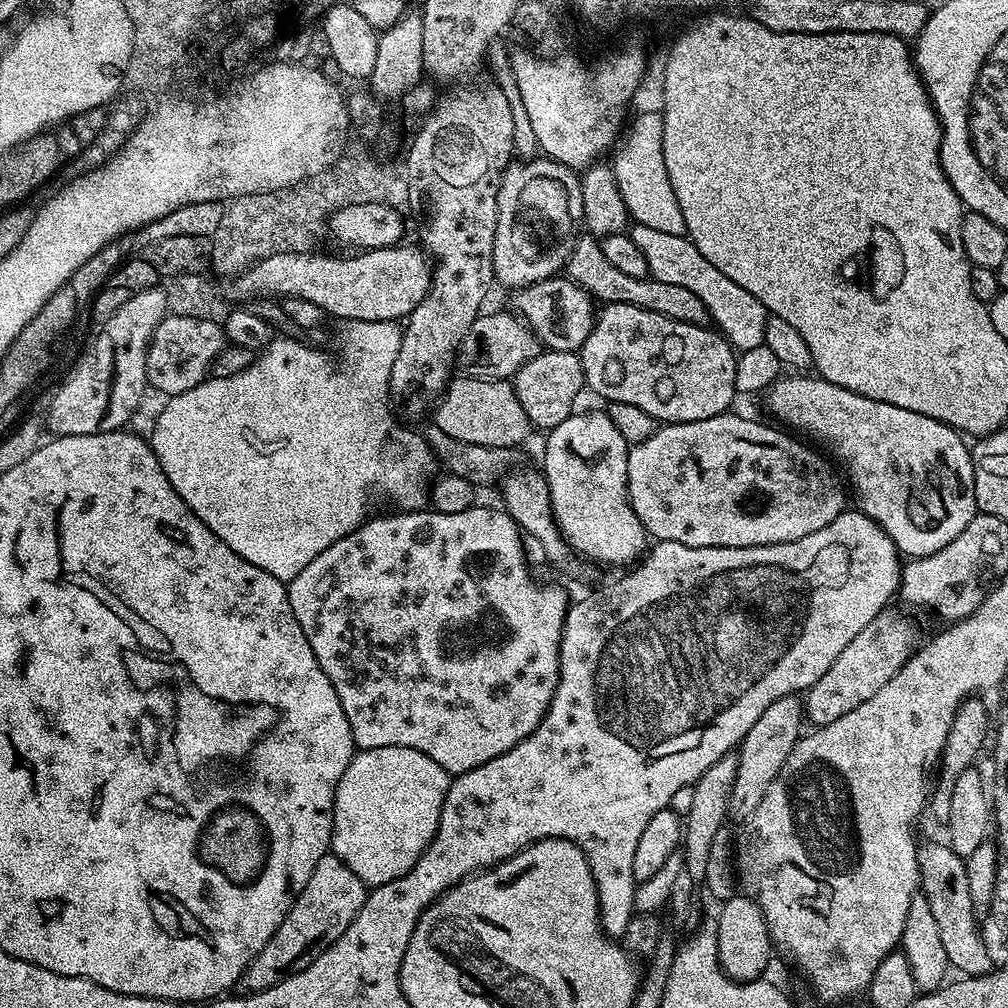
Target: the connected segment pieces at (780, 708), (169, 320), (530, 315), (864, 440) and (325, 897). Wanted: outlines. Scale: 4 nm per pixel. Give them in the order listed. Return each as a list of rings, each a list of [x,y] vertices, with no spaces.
[[[799,695],[778,698],[778,702],[770,702],[762,718],[750,726],[750,730],[744,735],[738,745],[738,774],[734,774],[734,788],[730,790],[730,802],[728,811],[733,817],[747,818],[753,810],[766,798],[766,790],[770,790],[770,782],[778,778],[786,758],[794,750],[796,741],[802,735],[800,720],[805,719],[806,712],[802,707],[802,700]]]
[[[168,314],[154,330],[148,348],[147,383],[164,392],[165,397],[177,396],[209,379],[212,364],[226,345],[224,329],[219,323],[202,318]]]
[[[560,274],[513,291],[511,296],[511,307],[532,327],[541,345],[554,352],[579,353],[596,324],[598,308],[591,294]]]
[[[784,374],[773,382],[766,391],[769,410],[778,419],[785,420],[789,429],[797,428],[792,430],[805,432],[800,433],[805,437],[813,436],[817,445],[825,444],[844,463],[848,471],[847,483],[850,488],[852,483],[860,499],[859,511],[884,527],[896,543],[897,552],[908,558],[919,558],[954,542],[978,514],[972,453],[969,445],[964,445],[965,437],[940,420],[926,418],[926,414],[914,414],[914,410],[902,410],[902,406],[890,402],[874,402],[874,398],[854,394],[842,386],[834,386],[829,380],[808,375]]]
[[[326,855],[318,858],[318,866],[314,866],[314,874],[310,874],[310,882],[298,894],[298,898],[290,906],[286,918],[282,918],[282,926],[274,930],[270,942],[262,946],[262,950],[246,966],[246,970],[240,975],[239,987],[248,992],[261,992],[263,988],[274,986],[282,982],[288,976],[298,974],[318,958],[327,948],[337,940],[354,922],[358,910],[366,902],[369,889],[342,862],[342,858],[334,855]]]

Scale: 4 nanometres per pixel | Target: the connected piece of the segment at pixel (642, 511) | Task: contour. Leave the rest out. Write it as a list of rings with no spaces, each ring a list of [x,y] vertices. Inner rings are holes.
[[[725,414],[725,415],[722,415],[722,416],[715,416],[715,417],[714,417],[714,418],[706,418],[706,419],[705,419],[705,420],[699,420],[699,421],[698,421],[698,422],[686,422],[686,423],[685,423],[685,424],[664,424],[664,425],[663,425],[663,426],[660,426],[660,427],[657,427],[657,430],[656,430],[656,432],[655,432],[655,434],[653,434],[653,435],[652,435],[652,436],[651,436],[651,437],[650,437],[650,438],[646,438],[646,442],[642,442],[642,443],[641,443],[641,444],[634,444],[634,445],[631,445],[631,447],[629,447],[629,450],[628,450],[628,498],[629,498],[629,500],[631,500],[631,501],[632,501],[632,509],[633,509],[633,510],[634,510],[634,514],[635,514],[635,515],[636,515],[636,517],[637,517],[637,518],[639,518],[639,519],[640,519],[640,520],[641,520],[641,521],[642,521],[642,523],[643,523],[643,524],[644,524],[644,526],[645,526],[645,529],[647,529],[647,531],[648,531],[648,532],[649,532],[649,533],[651,533],[651,535],[652,535],[652,536],[653,536],[653,537],[655,537],[655,539],[656,539],[656,540],[669,540],[669,541],[670,541],[670,542],[682,542],[682,543],[683,543],[683,544],[685,544],[685,545],[686,545],[686,546],[698,546],[698,547],[699,547],[699,548],[741,548],[741,547],[742,547],[742,546],[766,546],[766,545],[767,545],[767,544],[781,544],[781,543],[782,543],[782,542],[794,542],[794,541],[795,541],[795,540],[797,540],[797,539],[798,539],[798,538],[806,538],[806,534],[814,534],[814,530],[822,530],[822,526],[830,526],[830,522],[834,522],[834,518],[838,518],[838,514],[839,514],[839,513],[840,513],[840,512],[843,512],[843,511],[845,511],[845,508],[846,508],[846,504],[844,504],[844,488],[845,488],[845,485],[844,485],[844,484],[843,484],[843,483],[842,483],[842,480],[841,480],[841,484],[842,484],[842,485],[840,485],[840,480],[839,480],[839,478],[838,478],[838,477],[836,477],[836,472],[835,472],[835,470],[834,470],[834,469],[832,469],[832,468],[831,468],[831,466],[830,466],[830,465],[828,465],[828,464],[827,464],[827,462],[826,462],[826,461],[824,461],[824,460],[823,460],[823,458],[822,458],[822,457],[820,457],[820,456],[819,456],[819,454],[818,454],[818,453],[816,453],[816,452],[815,452],[815,450],[816,450],[816,451],[817,451],[817,449],[816,449],[816,448],[815,448],[815,447],[812,447],[812,448],[813,448],[813,449],[812,449],[812,448],[807,448],[807,446],[806,446],[806,445],[804,445],[804,444],[803,444],[803,442],[804,442],[804,443],[805,443],[805,441],[804,441],[804,440],[803,440],[803,439],[800,439],[800,438],[797,438],[797,437],[796,437],[796,436],[795,436],[795,435],[792,435],[792,434],[789,434],[789,433],[788,433],[788,432],[787,432],[787,431],[784,431],[784,432],[785,432],[785,433],[784,433],[784,432],[779,432],[779,430],[778,430],[778,429],[776,429],[776,428],[771,428],[771,426],[770,426],[770,425],[768,425],[768,424],[759,424],[759,422],[758,422],[758,421],[756,421],[756,420],[747,420],[747,418],[746,418],[746,417],[744,417],[744,416],[732,416],[732,415],[733,415],[733,414]]]

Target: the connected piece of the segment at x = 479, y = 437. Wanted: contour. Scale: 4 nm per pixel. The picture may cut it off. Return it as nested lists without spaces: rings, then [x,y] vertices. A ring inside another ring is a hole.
[[[457,375],[449,380],[444,395],[434,408],[434,424],[450,438],[458,442],[470,442],[476,446],[519,449],[519,444],[533,431],[522,402],[516,397],[516,389],[506,380],[483,380]]]

